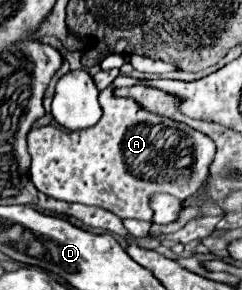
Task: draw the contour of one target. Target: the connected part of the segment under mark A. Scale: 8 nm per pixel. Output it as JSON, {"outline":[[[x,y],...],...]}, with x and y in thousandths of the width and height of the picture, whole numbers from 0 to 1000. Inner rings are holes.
{"outline":[[[467,283],[434,310],[417,314],[405,348],[426,379],[417,414],[351,448],[252,448],[227,434],[169,434],[120,455],[120,531],[136,545],[128,559],[128,621],[145,648],[211,683],[269,690],[269,697],[326,697],[360,710],[409,710],[426,724],[467,731],[500,759],[566,752],[624,766],[624,717],[616,717],[616,669],[624,662],[698,662],[731,676],[740,690],[773,690],[789,662],[806,655],[789,641],[789,621],[806,607],[781,607],[781,572],[806,566],[806,600],[847,600],[864,586],[864,566],[888,538],[888,497],[864,469],[781,441],[773,428],[748,428],[583,372],[550,338],[483,338],[467,331]],[[715,438],[731,445],[731,469],[707,490]]]}

